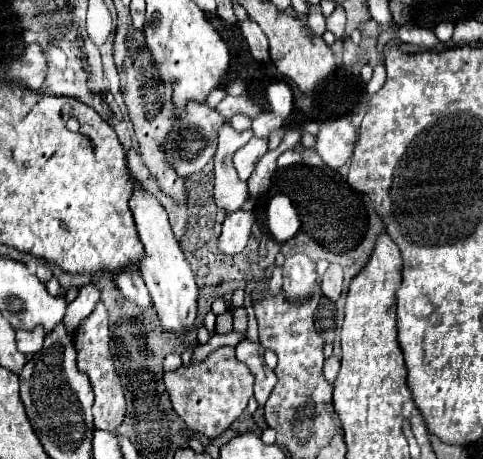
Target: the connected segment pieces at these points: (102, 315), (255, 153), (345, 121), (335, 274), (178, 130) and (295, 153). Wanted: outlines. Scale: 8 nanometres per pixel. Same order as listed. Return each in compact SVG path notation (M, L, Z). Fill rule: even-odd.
M98 303L94 313L82 323L80 333L74 337L74 347L78 351L78 367L84 373L88 373L90 385L92 385L94 395L96 395L96 399L94 399L94 425L98 429L104 429L104 431L114 431L124 419L126 399L124 399L124 393L122 393L120 379L118 379L118 375L114 371L114 361L112 361L108 341L110 341L110 333L108 333L106 307L102 303Z
M252 137L252 141L250 141L246 147L238 149L238 151L234 153L234 159L232 159L232 161L234 161L234 167L236 167L238 177L240 177L242 181L248 181L248 177L252 175L256 163L260 161L260 157L262 157L266 151L268 151L266 141L264 141L264 139L258 139L258 137Z
M350 117L322 121L314 149L330 169L342 167L352 157L354 139L356 139L354 129L356 127L352 125Z
M330 265L326 269L326 273L322 275L322 293L330 299L330 301L336 301L340 297L340 291L342 291L342 277L344 277L344 271L340 265Z
M188 103L186 115L174 123L172 131L166 137L166 151L172 153L172 167L180 177L200 173L206 167L206 163L216 153L218 129L222 125L224 125L224 117L216 109L208 105L200 105L200 103Z
M290 149L290 151L286 151L286 153L282 153L282 155L278 157L276 165L278 165L278 167L288 167L288 165L294 165L294 163L300 163L300 161L302 161L300 151L298 151L298 149Z

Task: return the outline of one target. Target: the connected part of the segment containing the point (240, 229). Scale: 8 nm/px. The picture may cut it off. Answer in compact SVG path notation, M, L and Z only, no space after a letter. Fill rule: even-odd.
M236 211L222 223L222 235L218 239L218 247L226 255L242 253L248 239L250 239L250 227L252 227L254 215L248 211Z

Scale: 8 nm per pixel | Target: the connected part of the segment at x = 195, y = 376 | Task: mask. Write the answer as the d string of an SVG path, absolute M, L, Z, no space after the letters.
M222 347L200 365L180 367L174 373L166 373L164 383L174 411L184 419L184 423L194 433L214 439L222 435L246 409L248 399L252 397L254 377L248 367L236 359L232 347Z

